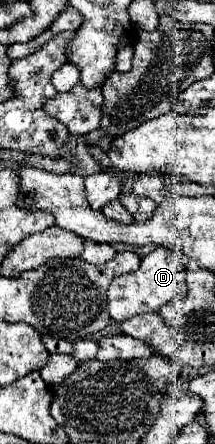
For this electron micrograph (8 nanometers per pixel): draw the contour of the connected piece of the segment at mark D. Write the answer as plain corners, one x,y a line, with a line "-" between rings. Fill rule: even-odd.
157,247
155,251
151,251
149,255
143,257
141,267
137,271
119,275
119,277
115,277
115,281
111,281
111,287
107,293
107,297
109,297
107,311
109,311
111,319
127,321
139,313
155,313
165,301
185,297
185,295
187,295
187,285
185,285
183,263
167,247

